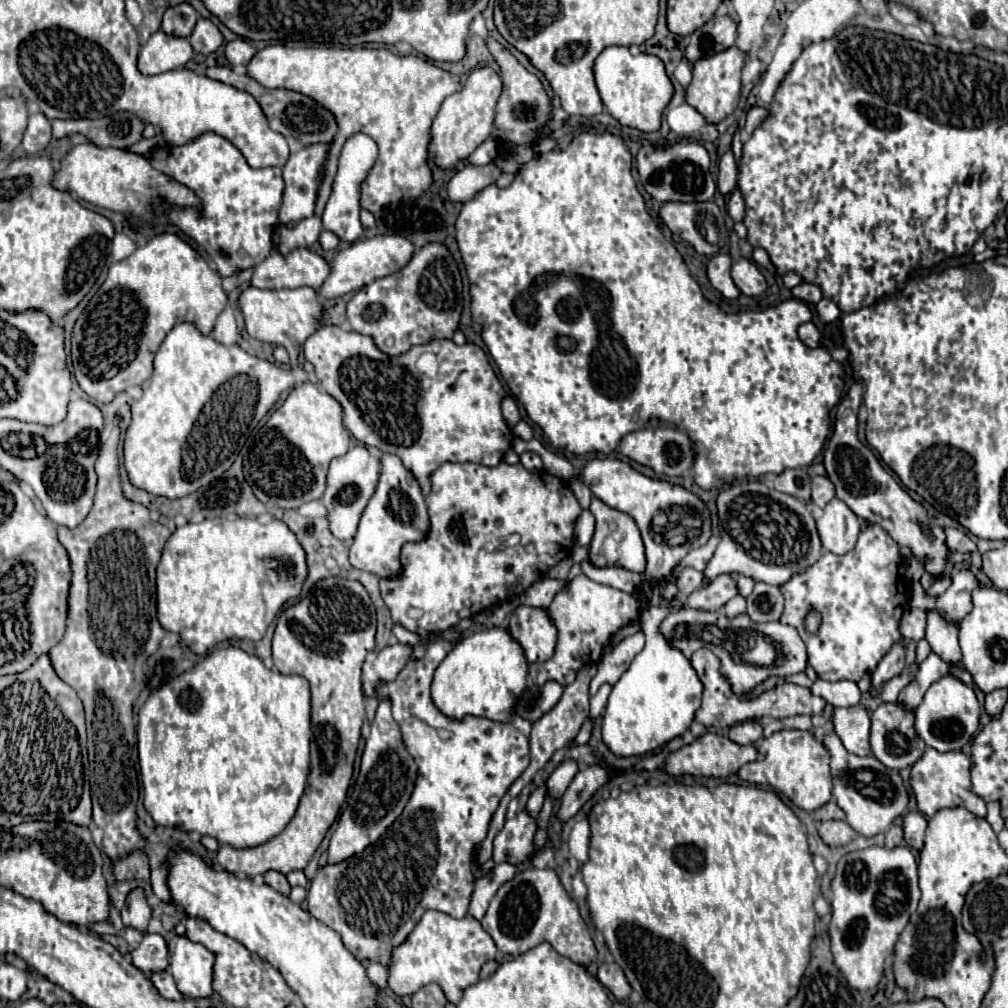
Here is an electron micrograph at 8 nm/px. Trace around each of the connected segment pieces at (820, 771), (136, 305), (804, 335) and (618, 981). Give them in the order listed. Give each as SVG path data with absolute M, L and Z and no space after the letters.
M780 730L758 744L764 760L750 762L740 768L738 776L750 784L770 786L778 794L792 800L794 806L814 812L832 800L832 778L830 778L830 752L822 742L808 730Z
M156 234L144 246L136 248L130 258L112 264L104 284L76 320L72 332L72 364L80 388L96 402L106 404L118 392L142 384L152 376L152 360L164 336L180 322L192 322L202 334L210 334L226 300L220 274L188 242L176 234Z
M804 322L804 324L800 324L798 336L800 336L800 340L802 340L806 346L810 346L810 348L818 346L818 342L820 342L820 330L818 330L818 326L816 326L814 322Z
M612 962L612 964L600 964L598 966L598 980L618 998L618 1000L628 1000L632 988L622 972L622 968Z

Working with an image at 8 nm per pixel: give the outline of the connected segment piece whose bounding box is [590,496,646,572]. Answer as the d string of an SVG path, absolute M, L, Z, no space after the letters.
M592 496L590 510L596 516L596 534L590 544L590 562L594 566L606 566L602 542L606 536L612 536L618 542L619 565L632 572L644 572L646 568L644 544L636 522L628 514L622 514L606 506L596 496Z

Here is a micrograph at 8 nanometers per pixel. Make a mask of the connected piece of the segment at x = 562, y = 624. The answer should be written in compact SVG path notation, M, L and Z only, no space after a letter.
M578 574L562 592L556 594L552 604L548 606L550 618L558 628L558 644L550 660L530 664L530 676L534 684L542 686L548 680L556 680L562 686L568 686L570 682L574 682L582 666L598 662L602 658L602 652L610 644L610 638L622 626L628 626L640 618L642 608L644 600L640 600L638 594L628 594L612 586L598 584L584 574Z

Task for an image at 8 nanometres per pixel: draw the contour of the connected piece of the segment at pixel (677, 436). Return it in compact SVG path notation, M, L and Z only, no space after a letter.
M644 428L644 430L634 430L626 434L620 442L620 452L644 466L650 466L658 474L666 476L680 476L686 470L692 468L694 462L694 450L690 444L690 438L686 432L680 432L676 428Z

